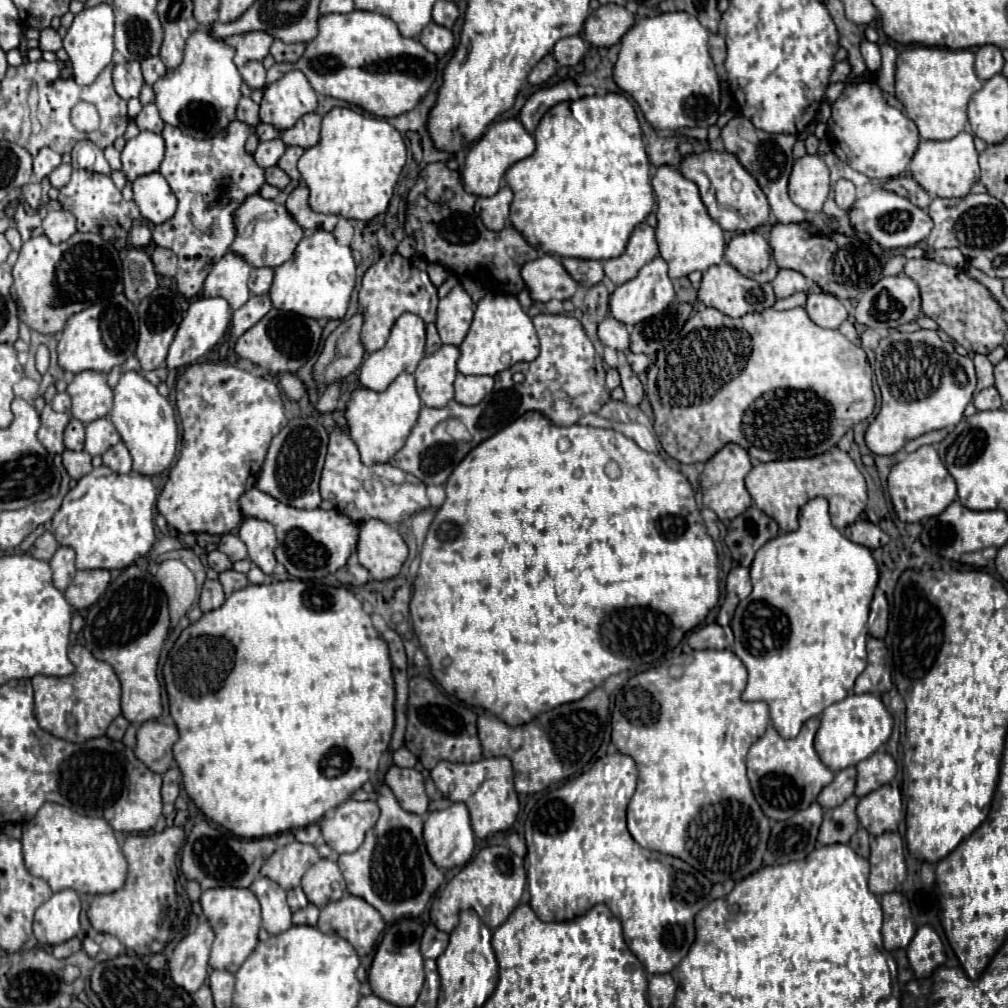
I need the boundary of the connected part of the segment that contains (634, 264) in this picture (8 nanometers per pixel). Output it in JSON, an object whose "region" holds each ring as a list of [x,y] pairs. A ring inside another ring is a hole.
{"region":[[[641,222],[633,228],[625,252],[617,258],[605,260],[605,276],[613,280],[617,286],[635,278],[639,268],[651,262],[657,256],[657,242],[655,242],[655,232],[649,224]]]}

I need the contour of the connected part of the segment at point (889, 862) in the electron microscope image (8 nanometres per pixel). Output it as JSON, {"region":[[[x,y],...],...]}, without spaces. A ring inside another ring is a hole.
{"region":[[[885,832],[871,844],[869,890],[877,896],[893,892],[907,876],[903,840],[897,832]]]}

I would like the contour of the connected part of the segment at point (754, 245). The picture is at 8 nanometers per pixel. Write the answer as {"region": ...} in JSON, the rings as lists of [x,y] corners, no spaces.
{"region":[[[745,232],[731,238],[725,260],[743,276],[757,282],[771,282],[777,274],[769,242],[757,232]]]}

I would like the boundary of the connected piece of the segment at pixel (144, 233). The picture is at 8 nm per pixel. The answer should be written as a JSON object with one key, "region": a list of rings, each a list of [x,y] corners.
{"region":[[[133,226],[129,232],[129,244],[135,248],[147,248],[151,244],[151,228],[149,226]]]}

